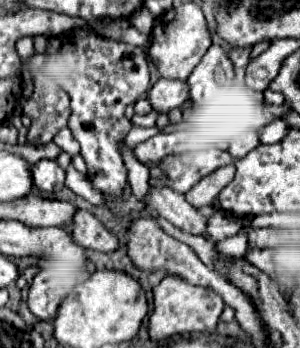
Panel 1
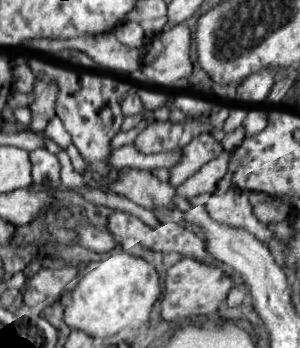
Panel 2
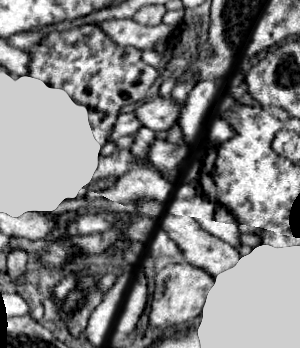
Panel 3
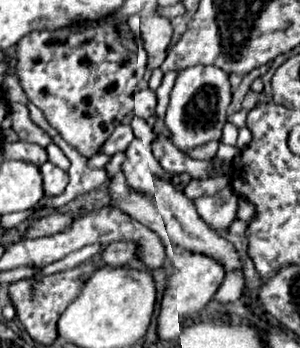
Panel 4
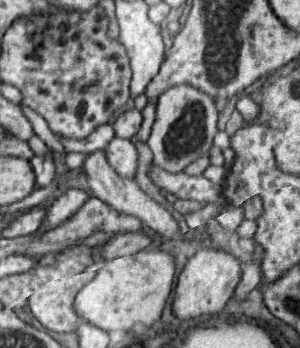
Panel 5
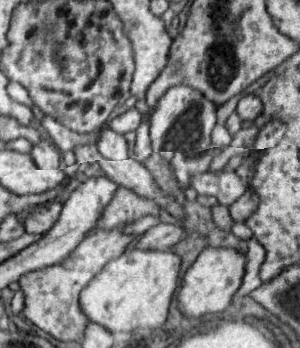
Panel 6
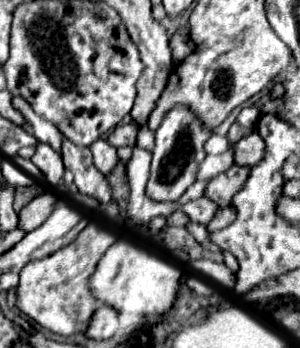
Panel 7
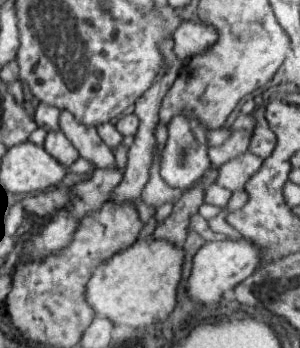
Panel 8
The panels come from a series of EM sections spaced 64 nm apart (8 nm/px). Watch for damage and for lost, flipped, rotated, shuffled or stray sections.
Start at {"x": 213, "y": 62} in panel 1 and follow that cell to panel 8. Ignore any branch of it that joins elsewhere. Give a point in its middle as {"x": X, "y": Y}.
{"x": 185, "y": 159}

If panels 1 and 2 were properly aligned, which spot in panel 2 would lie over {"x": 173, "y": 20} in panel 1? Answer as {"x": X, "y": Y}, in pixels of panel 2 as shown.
{"x": 160, "y": 44}

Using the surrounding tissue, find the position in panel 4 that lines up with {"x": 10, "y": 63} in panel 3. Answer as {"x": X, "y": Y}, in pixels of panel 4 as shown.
{"x": 9, "y": 70}

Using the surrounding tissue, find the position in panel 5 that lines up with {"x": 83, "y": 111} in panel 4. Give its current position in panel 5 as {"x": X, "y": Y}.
{"x": 71, "y": 106}

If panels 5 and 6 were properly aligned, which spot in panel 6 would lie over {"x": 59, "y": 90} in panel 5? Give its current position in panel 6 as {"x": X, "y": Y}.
{"x": 60, "y": 86}

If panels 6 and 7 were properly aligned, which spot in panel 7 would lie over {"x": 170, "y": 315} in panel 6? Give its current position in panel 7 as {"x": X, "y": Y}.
{"x": 170, "y": 303}

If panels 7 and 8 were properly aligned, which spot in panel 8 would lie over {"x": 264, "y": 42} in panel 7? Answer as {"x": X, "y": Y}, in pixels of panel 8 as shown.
{"x": 270, "y": 34}

